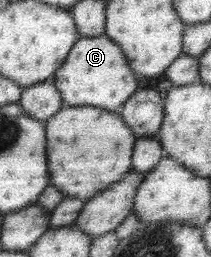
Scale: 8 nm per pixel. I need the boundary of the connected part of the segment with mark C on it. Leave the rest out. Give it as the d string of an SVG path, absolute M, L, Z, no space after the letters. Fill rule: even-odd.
M107 35L80 37L51 80L62 96L64 107L95 107L119 112L117 108L139 89L137 77L127 63L123 50Z

